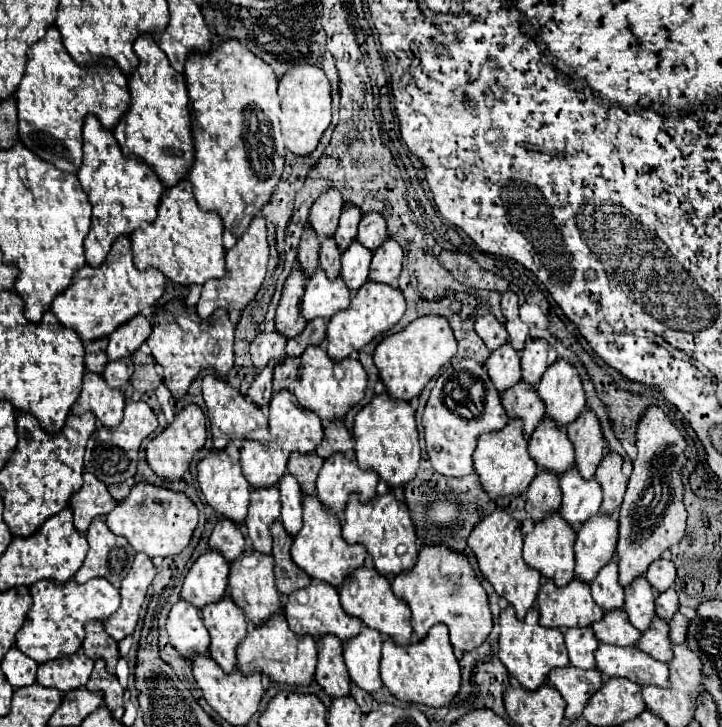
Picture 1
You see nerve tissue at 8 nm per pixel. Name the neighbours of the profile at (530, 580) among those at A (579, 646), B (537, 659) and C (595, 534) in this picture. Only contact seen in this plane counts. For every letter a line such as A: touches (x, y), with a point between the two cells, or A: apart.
A: apart
B: touches (517, 614)
C: apart

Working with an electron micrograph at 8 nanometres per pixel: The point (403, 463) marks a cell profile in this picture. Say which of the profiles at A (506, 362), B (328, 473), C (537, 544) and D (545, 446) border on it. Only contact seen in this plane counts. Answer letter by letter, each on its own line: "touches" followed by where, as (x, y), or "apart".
A: apart
B: touches (364, 468)
C: apart
D: apart

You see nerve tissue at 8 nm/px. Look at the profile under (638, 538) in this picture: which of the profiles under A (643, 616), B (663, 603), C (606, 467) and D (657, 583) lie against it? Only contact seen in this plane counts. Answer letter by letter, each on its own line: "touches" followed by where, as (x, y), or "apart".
A: touches (634, 579)
B: apart
C: touches (623, 496)
D: touches (651, 563)

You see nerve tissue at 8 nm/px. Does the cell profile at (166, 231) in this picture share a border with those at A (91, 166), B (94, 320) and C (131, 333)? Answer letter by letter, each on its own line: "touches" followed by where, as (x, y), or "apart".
A: touches (155, 216)
B: touches (138, 265)
C: apart

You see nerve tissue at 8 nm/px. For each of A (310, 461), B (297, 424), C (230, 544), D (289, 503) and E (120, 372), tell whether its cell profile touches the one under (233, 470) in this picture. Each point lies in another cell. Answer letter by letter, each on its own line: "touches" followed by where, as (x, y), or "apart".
A: apart
B: touches (241, 469)
C: touches (230, 519)
D: apart
E: apart

